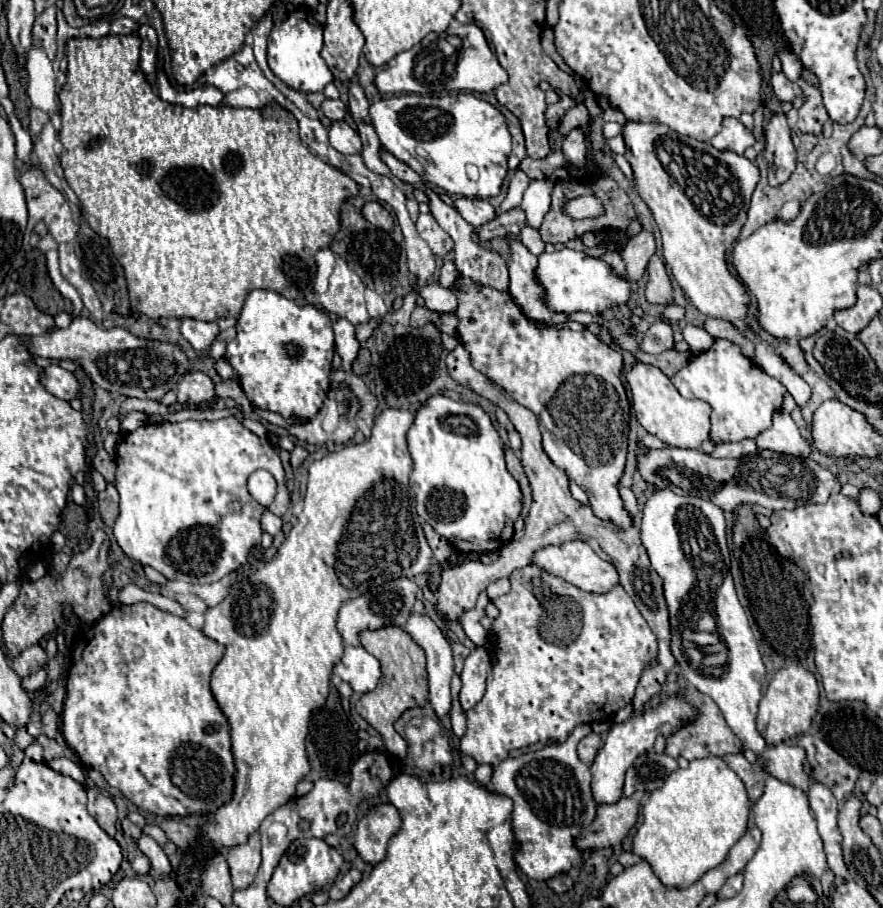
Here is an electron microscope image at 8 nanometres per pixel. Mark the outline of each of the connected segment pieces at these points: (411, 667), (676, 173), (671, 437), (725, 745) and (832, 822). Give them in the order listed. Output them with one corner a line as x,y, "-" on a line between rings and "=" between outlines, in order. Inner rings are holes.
383,627
377,631
363,631
361,633
361,645
381,663
383,677
381,677
379,687
375,687
373,691
365,693
359,699
357,711
369,725
373,725
381,733
387,751
399,759
405,759
407,741
403,741
403,737
395,731
393,723
407,709
423,707
429,701
425,651
421,647
417,647
417,643
413,643
413,639
409,639
409,635
401,627
=
629,121
623,129
623,137
627,145
625,157
629,159
635,175
635,189
643,197
659,225
663,237
663,257
665,263
671,267
679,287
701,313
729,321
743,337
753,341
755,365
759,365
767,375
781,381
793,395
795,403
803,407
811,397
811,387
783,361
783,357
767,341
757,337
757,333
747,327
745,317
751,299
745,285
729,271
725,259
727,249
733,247
747,219
749,199
759,181
757,165
743,155
735,155
733,151
717,151
709,143
677,135
661,123
651,125
-
703,153
711,153
719,163
725,163
729,167
729,187
733,191
733,199
725,201
715,195
717,189
713,187
713,181
705,167
699,163
699,157
=
637,363
627,371
627,383
631,389
631,403
637,421
655,437
659,437
669,447
699,449
703,441
709,439
711,431
711,405
701,399
685,399
673,387
671,379
657,367
=
689,689
689,691
683,691
689,699
689,703
693,703
701,715
693,721
693,723
687,723
681,731
673,733
669,739
667,739
667,749
665,753
671,755
671,757
679,757
683,755
685,759
695,759
695,757
709,757
709,755
727,755
727,753
737,753
737,735
733,735
733,731
727,727
725,719
721,717
721,711
719,707
713,703
713,699
709,699
707,695
701,695
697,689
=
811,783
809,787
809,803
813,809
813,815
819,825
819,835
825,843
827,853
827,865
835,873
835,877
845,879
847,867
843,863
841,853
841,833
837,831
837,807
839,803
829,795
829,789
821,783

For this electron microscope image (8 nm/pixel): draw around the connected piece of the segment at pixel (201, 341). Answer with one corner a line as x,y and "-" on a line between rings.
187,317
187,319
181,319
179,331
193,345
195,351
207,351
209,343
215,339
219,327
217,327
217,323
207,323
207,321

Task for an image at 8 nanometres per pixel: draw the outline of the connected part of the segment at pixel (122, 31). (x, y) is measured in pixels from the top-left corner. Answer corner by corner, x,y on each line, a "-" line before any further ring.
119,17
119,19
113,19
111,21
111,33
113,35
129,35
137,29
137,23
129,17

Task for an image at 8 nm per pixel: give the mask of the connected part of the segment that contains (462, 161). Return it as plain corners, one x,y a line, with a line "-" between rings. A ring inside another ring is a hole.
465,91
449,93
445,97
409,93
371,103
369,117
385,151
389,151
393,157
409,165
413,171
417,171
427,183
445,189
449,195
461,195
471,199
475,197
489,199
501,193
501,185
509,171
507,159
511,155
511,133
507,129
503,113
489,101
477,97
475,93
465,93
-
471,165
477,167
479,177
477,175
471,177
469,173

